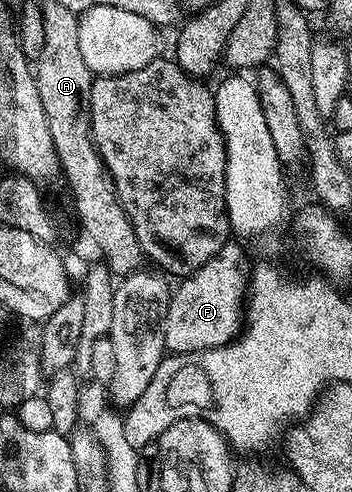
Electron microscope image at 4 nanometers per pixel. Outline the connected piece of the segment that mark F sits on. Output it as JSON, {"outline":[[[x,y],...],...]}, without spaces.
{"outline":[[[225,243],[213,259],[203,263],[194,274],[185,276],[171,292],[164,314],[163,339],[167,352],[192,354],[222,349],[240,334],[250,275],[246,267],[244,271],[244,251],[234,243]]]}

